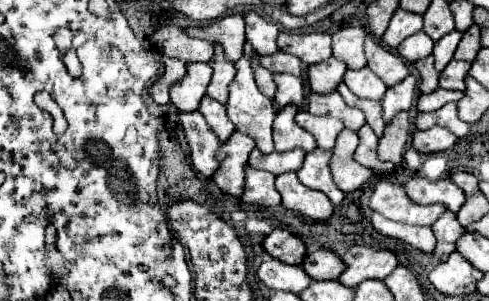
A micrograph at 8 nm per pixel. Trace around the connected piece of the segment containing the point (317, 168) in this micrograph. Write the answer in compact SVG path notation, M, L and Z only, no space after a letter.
M320 148L306 154L306 160L298 172L298 180L312 190L324 192L332 204L340 204L344 198L344 192L332 180L330 166L328 166L330 158L332 158L332 152L320 150Z

